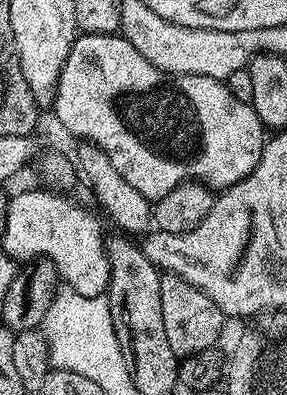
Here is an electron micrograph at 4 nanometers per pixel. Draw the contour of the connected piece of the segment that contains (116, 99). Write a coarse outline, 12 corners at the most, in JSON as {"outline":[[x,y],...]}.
{"outline":[[78,35],[51,111],[151,202],[255,170],[267,129],[210,76]]}

